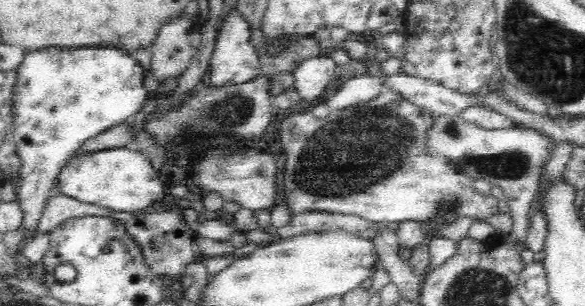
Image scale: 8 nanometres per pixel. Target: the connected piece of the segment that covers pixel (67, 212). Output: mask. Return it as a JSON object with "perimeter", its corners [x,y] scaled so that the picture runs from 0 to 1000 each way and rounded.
{"perimeter":[[[111,634],[85,644],[75,676],[70,709],[65,716],[63,748],[56,758],[56,775],[91,758],[109,722],[126,709],[142,706],[183,706],[193,690],[178,676],[166,676],[149,663],[138,663],[133,650],[115,644]]]}

